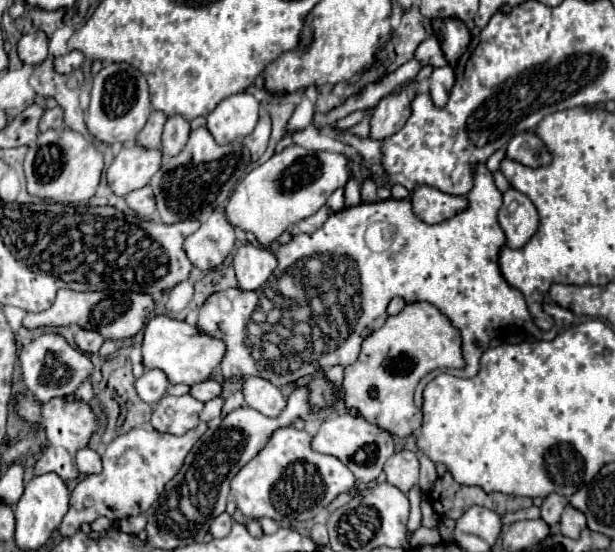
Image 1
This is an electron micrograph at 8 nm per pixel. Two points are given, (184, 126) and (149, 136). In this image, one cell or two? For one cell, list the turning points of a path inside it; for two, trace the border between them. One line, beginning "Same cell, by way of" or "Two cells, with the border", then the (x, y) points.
Two cells, with the border (160, 148), (163, 128), (166, 124), (167, 118)

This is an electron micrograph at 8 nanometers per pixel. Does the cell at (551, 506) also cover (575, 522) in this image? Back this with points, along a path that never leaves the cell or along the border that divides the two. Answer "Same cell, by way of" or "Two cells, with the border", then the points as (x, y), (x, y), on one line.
Two cells, with the border (559, 524), (562, 513), (569, 504)

